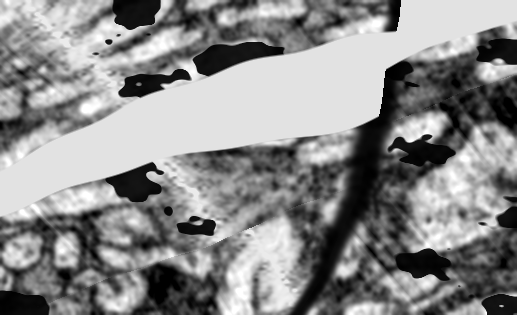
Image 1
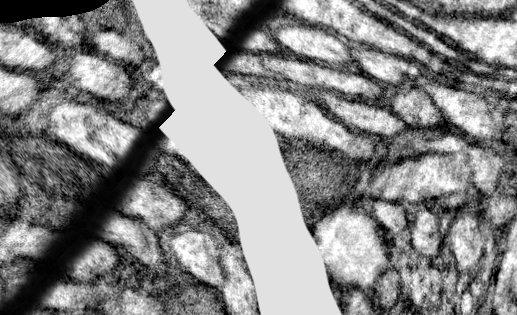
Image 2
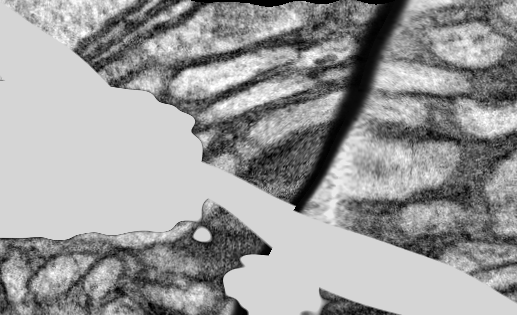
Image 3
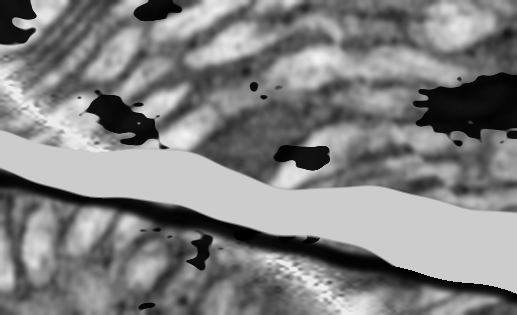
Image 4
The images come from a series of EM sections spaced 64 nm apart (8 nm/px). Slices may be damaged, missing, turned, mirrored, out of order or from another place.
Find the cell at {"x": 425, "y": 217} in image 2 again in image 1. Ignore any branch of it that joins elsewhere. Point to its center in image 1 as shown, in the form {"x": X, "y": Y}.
{"x": 66, "y": 250}

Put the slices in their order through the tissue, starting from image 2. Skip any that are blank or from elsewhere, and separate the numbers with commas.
2, 1, 3, 4

